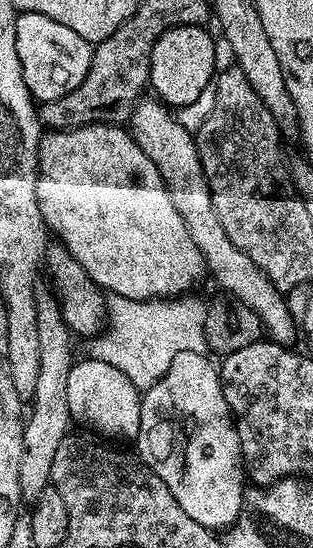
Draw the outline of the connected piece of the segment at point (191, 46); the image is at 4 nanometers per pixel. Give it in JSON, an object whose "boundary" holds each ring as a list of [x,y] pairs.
{"boundary":[[[200,25],[172,27],[156,39],[150,56],[150,83],[153,96],[170,107],[190,105],[200,96],[200,91],[215,80],[213,45],[215,38],[206,34]]]}

